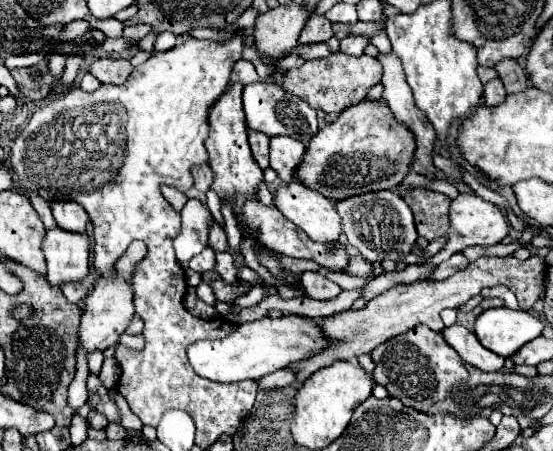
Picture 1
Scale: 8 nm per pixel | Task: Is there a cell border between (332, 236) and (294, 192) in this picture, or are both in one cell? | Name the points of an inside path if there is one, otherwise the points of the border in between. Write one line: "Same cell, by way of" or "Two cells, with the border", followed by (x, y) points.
Same cell, by way of (304, 205), (297, 191)

